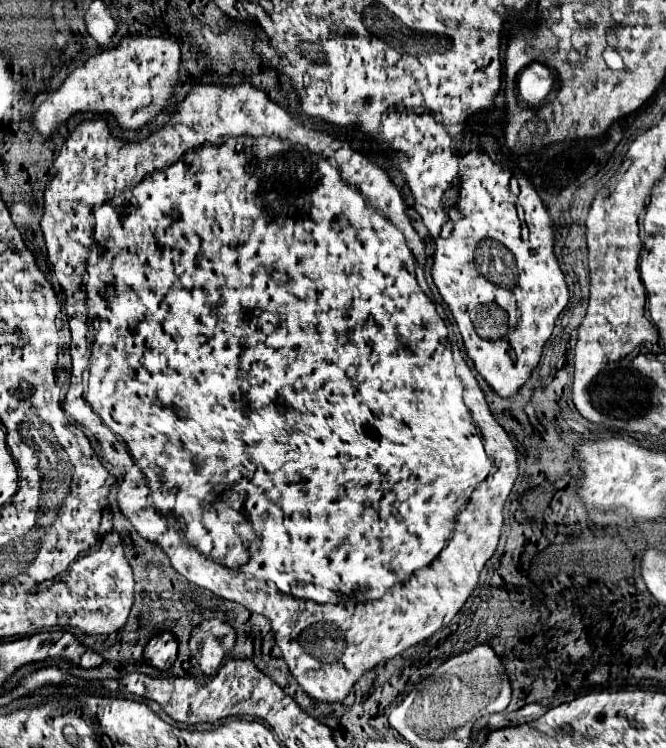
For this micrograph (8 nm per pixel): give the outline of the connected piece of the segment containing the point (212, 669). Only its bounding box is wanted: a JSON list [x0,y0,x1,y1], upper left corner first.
[190,619,236,675]

